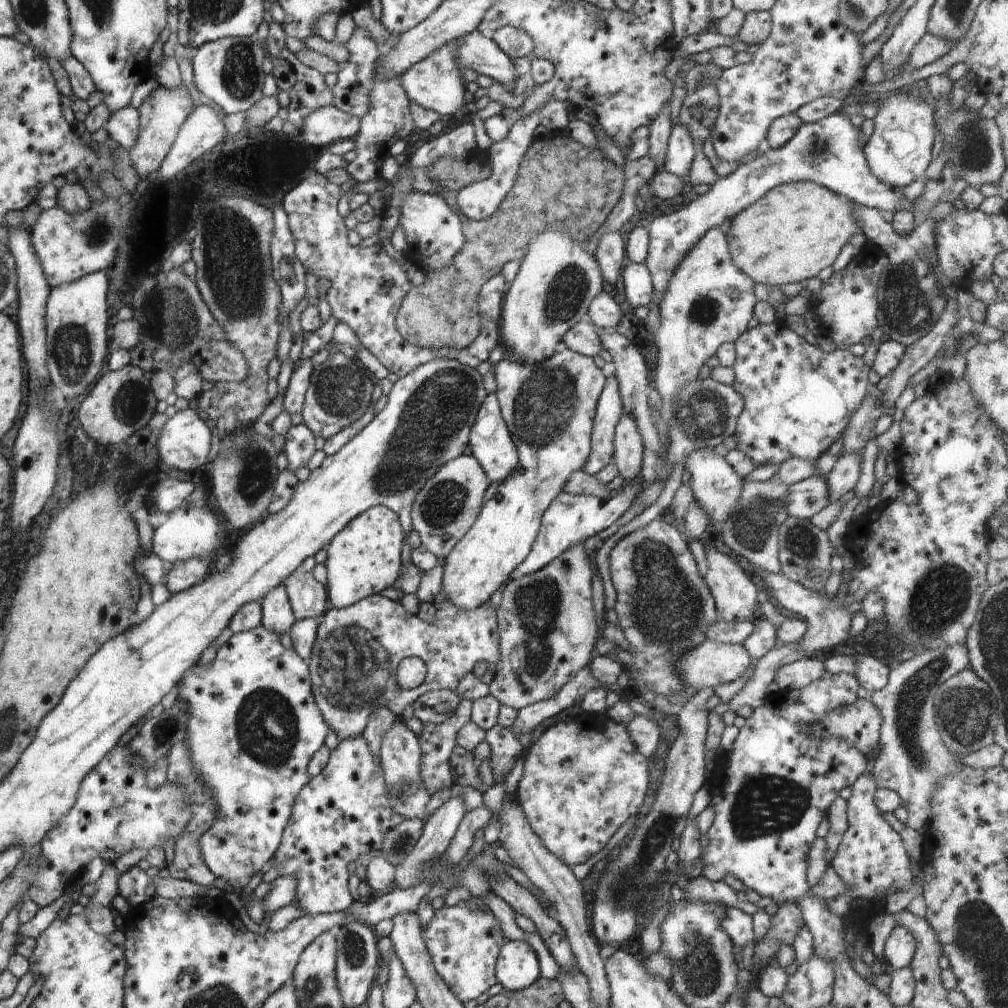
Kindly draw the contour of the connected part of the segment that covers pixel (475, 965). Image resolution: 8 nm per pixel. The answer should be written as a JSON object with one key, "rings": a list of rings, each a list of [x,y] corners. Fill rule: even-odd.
{"rings":[[[443,905],[442,908],[434,910],[430,922],[424,928],[421,926],[421,929],[435,971],[460,1002],[478,998],[482,992],[488,991],[497,983],[494,972],[504,938],[500,921],[486,906],[471,911],[465,906]]]}

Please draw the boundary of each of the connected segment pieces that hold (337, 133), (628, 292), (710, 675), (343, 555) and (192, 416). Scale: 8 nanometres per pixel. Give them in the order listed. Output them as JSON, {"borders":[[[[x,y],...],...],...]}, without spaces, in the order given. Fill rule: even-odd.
{"borders":[[[[332,104],[310,111],[303,118],[299,134],[306,144],[326,149],[334,141],[354,139],[360,121]]],[[[626,263],[622,275],[624,280],[624,296],[630,306],[637,308],[653,302],[654,287],[650,271],[644,263]]],[[[704,639],[698,646],[680,656],[677,672],[686,687],[695,688],[697,691],[705,688],[713,689],[742,676],[748,670],[750,661],[751,656],[743,644],[717,643]]],[[[376,505],[353,518],[327,546],[328,605],[334,609],[348,608],[363,598],[392,587],[401,575],[404,533],[398,516],[387,506]]],[[[177,411],[167,419],[157,438],[160,463],[186,472],[196,470],[207,462],[210,440],[210,428],[199,411]]]]}

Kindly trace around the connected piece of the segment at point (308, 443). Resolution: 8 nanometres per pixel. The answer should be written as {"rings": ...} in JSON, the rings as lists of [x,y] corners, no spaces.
{"rings":[[[305,424],[292,425],[284,436],[284,452],[286,452],[288,460],[287,468],[295,474],[298,468],[307,466],[316,451],[315,436]]]}

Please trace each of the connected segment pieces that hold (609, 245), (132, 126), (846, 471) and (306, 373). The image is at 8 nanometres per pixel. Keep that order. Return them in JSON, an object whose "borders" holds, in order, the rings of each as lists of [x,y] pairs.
{"borders":[[[[620,231],[605,233],[600,238],[594,257],[600,265],[603,279],[608,284],[616,284],[616,280],[620,276],[620,270],[622,270],[624,256],[626,257],[626,249]]],[[[130,104],[117,113],[112,113],[103,128],[119,144],[123,154],[128,152],[138,138],[139,109]]],[[[850,453],[832,464],[833,469],[825,478],[828,504],[842,498],[846,492],[854,490],[859,477],[860,459],[861,454]]],[[[302,359],[300,364],[293,368],[289,385],[285,388],[283,394],[284,412],[288,412],[290,415],[294,414],[294,412],[301,413],[313,368],[313,362],[310,359]]]]}

